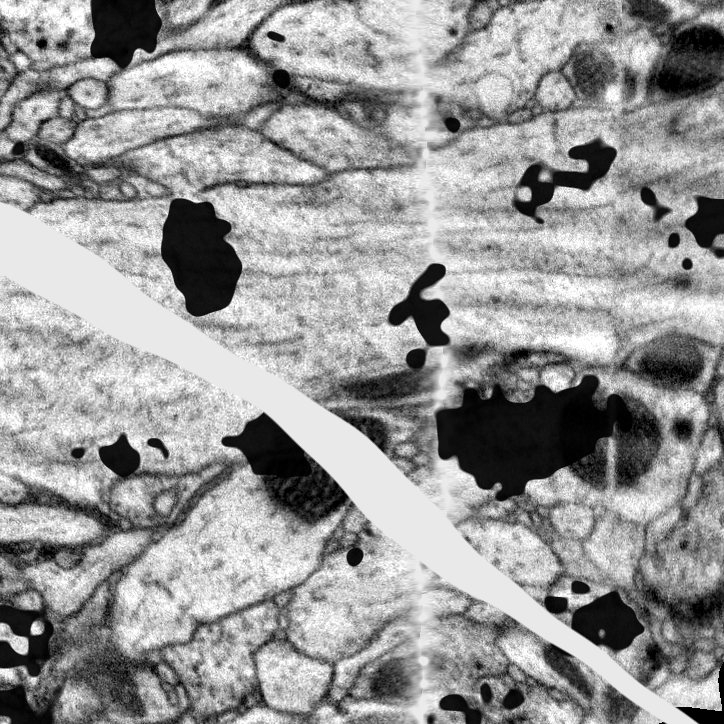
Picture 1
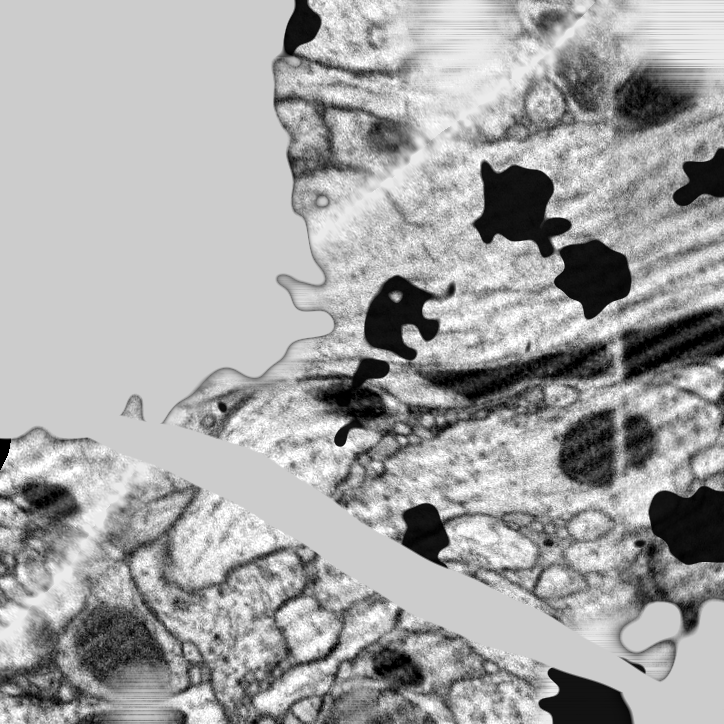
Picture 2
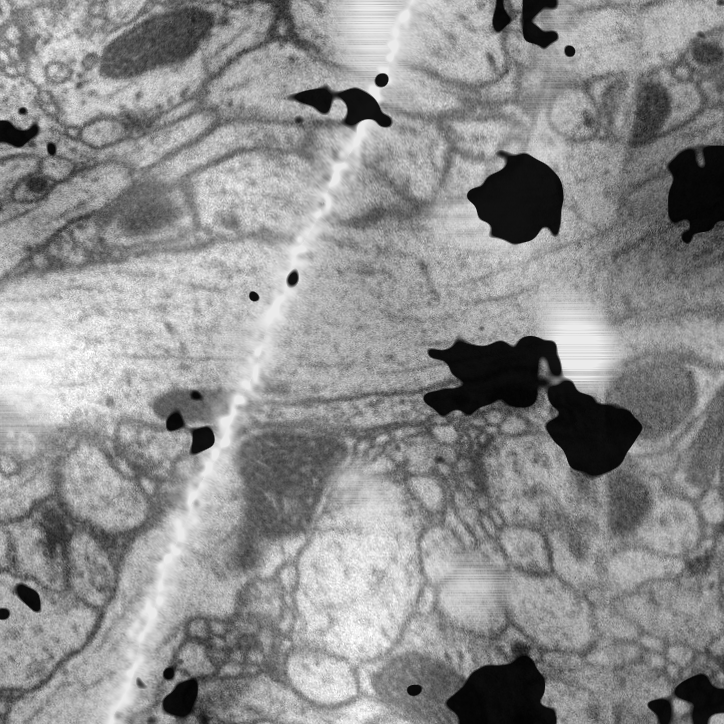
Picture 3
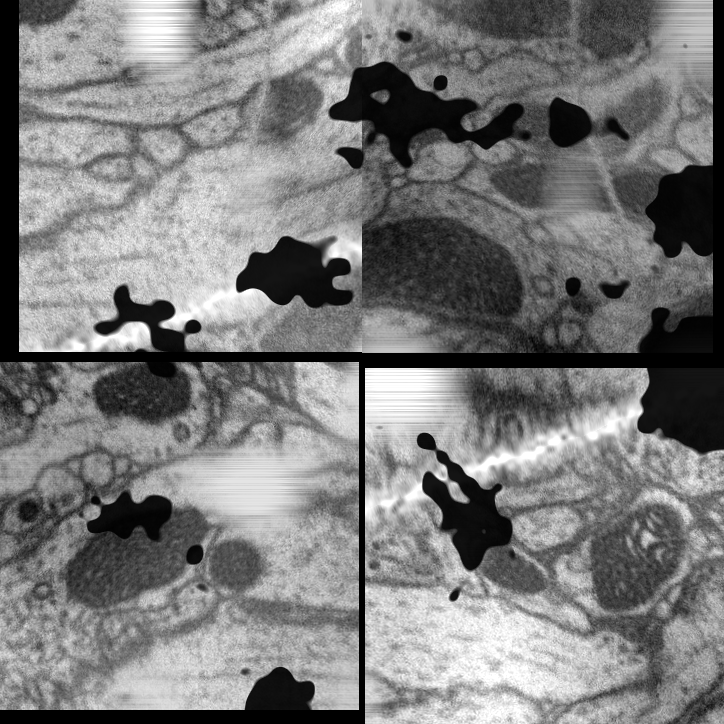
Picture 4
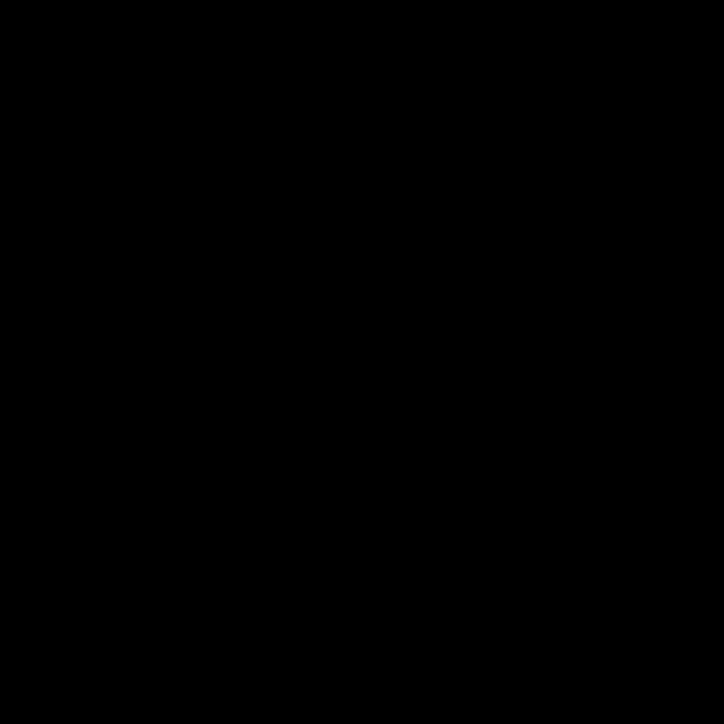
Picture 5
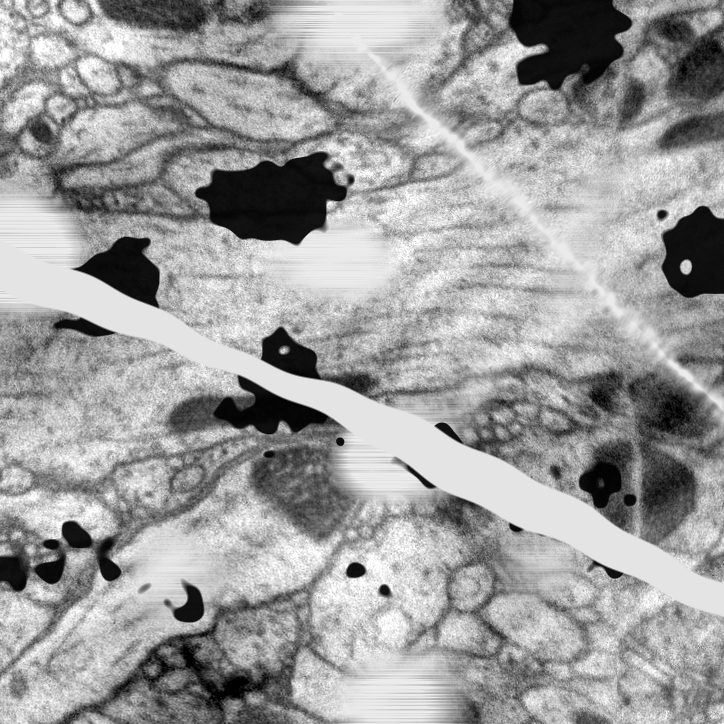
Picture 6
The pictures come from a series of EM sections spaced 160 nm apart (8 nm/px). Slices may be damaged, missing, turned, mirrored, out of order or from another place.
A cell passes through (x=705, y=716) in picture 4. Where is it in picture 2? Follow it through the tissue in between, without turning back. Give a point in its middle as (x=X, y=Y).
(x=311, y=632)

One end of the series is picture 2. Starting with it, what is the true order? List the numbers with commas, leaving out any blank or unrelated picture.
2, 1, 6, 3, 4

